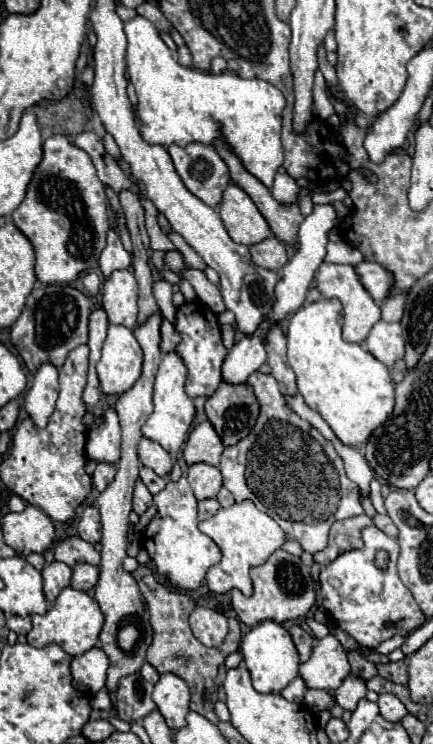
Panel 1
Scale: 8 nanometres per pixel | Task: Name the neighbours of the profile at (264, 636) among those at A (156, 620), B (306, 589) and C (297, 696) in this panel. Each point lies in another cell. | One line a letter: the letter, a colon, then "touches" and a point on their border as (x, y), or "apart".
A: touches (240, 643)
B: touches (270, 619)
C: touches (288, 683)

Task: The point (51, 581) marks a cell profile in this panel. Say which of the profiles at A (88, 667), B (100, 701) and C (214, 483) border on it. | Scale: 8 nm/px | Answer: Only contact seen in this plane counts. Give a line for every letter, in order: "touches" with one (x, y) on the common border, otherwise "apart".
A: apart
B: apart
C: apart

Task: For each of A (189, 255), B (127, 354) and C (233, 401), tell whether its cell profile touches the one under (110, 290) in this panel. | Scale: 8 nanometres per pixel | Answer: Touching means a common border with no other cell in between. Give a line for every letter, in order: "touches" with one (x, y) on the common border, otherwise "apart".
A: apart
B: touches (121, 325)
C: apart

